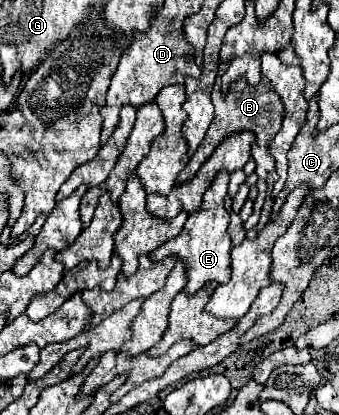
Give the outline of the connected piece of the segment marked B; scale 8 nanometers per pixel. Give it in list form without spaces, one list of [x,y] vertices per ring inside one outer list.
[[[219,73],[217,85],[213,87],[211,101],[215,105],[213,123],[211,123],[203,143],[197,147],[197,151],[193,153],[193,157],[189,159],[185,169],[179,173],[177,183],[185,183],[187,179],[191,179],[225,137],[229,137],[235,131],[255,131],[257,139],[253,141],[253,159],[257,163],[257,175],[261,179],[265,179],[269,187],[273,187],[273,183],[277,181],[277,173],[275,173],[275,159],[269,153],[269,143],[281,129],[281,119],[285,117],[285,107],[281,107],[281,97],[277,95],[277,91],[273,91],[273,87],[269,87],[269,83],[265,83],[265,77],[263,77],[261,83],[257,83],[257,87],[249,87],[249,83],[245,83],[245,79],[237,79],[237,83],[233,83],[233,87],[227,93],[223,93],[221,91],[221,73]]]

